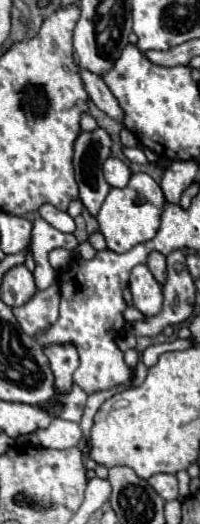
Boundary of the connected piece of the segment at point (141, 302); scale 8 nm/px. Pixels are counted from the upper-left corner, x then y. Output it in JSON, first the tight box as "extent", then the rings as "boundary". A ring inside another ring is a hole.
{"extent":[129,264,163,316],"boundary":[[[145,264],[131,270],[129,290],[133,294],[133,306],[145,316],[155,316],[163,306],[163,286],[153,278]]]}

